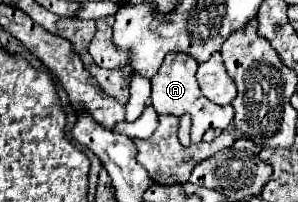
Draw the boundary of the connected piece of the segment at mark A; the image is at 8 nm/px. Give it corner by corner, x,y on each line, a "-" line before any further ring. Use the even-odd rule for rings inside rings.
168,52
160,70
158,70
158,74
152,78
152,106
158,114
172,114
172,116
190,114
192,116
192,140
200,142
202,134
208,128
224,130
234,118
234,108
230,104
218,106
218,104
206,100
206,96
202,96
198,82
194,78
196,66
198,66
198,62
190,54

